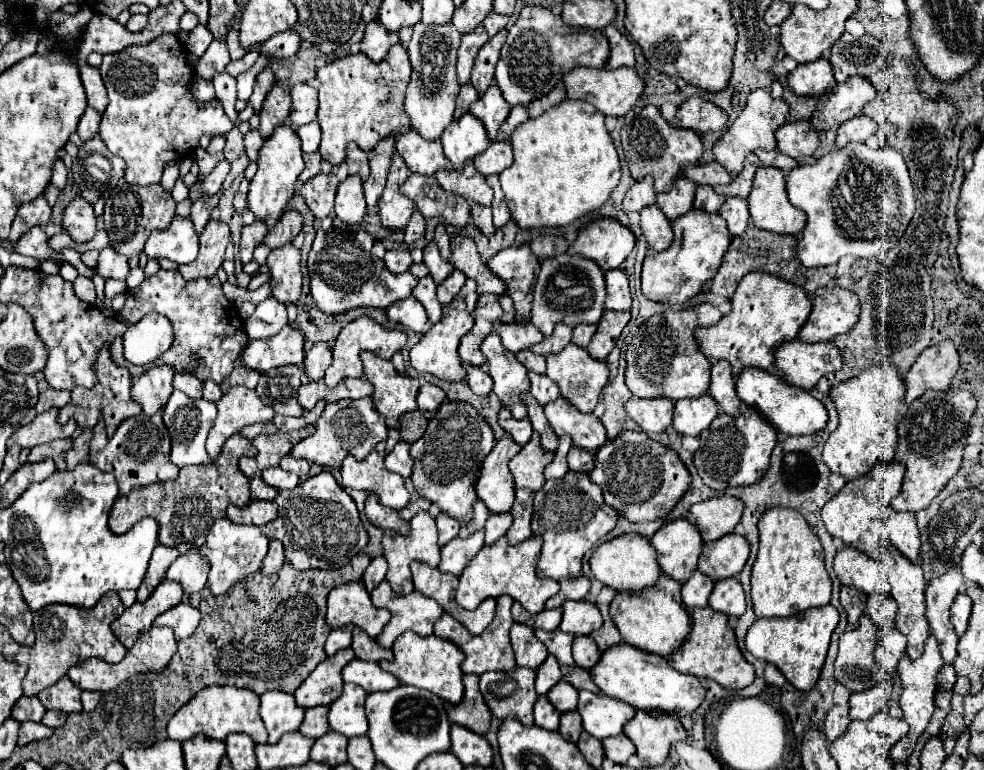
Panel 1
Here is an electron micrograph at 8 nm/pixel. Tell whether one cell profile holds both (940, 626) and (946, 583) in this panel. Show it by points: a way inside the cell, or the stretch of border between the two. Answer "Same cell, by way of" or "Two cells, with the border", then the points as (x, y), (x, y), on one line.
Same cell, by way of (940, 605)

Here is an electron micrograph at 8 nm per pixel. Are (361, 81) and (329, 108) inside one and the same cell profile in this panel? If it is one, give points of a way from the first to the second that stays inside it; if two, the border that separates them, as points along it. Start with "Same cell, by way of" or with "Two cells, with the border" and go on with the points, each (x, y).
Same cell, by way of (350, 103)

